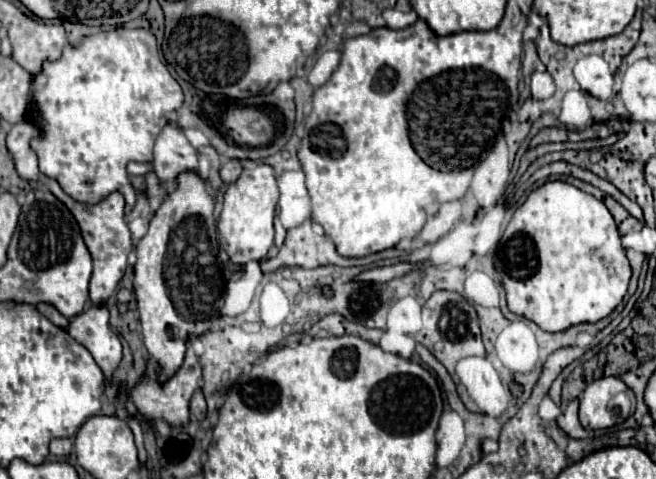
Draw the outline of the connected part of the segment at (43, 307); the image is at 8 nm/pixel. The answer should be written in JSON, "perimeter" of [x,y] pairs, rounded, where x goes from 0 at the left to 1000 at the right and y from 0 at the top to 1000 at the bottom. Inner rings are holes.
{"perimeter":[[[59,633],[56,637],[56,645],[63,649],[63,658],[69,658],[78,674],[84,674],[87,683],[93,683],[93,687],[102,687],[105,683],[105,666],[99,666],[81,637],[72,637],[72,633]]]}

